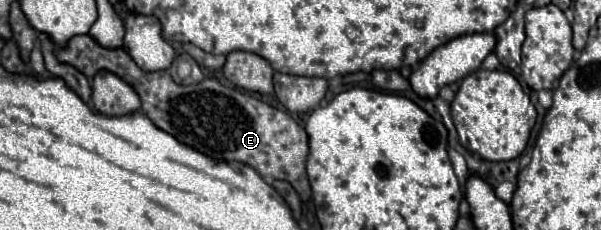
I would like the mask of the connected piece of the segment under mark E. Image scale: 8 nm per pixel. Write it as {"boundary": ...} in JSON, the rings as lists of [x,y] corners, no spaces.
{"boundary":[[[76,35],[64,47],[56,47],[56,57],[78,67],[90,79],[100,69],[116,73],[140,95],[142,113],[146,113],[156,127],[176,135],[178,141],[200,149],[216,161],[240,161],[254,167],[264,177],[272,175],[274,179],[286,179],[294,185],[302,201],[310,199],[310,185],[306,177],[308,137],[288,113],[274,109],[252,95],[224,87],[216,79],[204,79],[194,85],[178,85],[172,81],[168,71],[146,73],[134,65],[124,47],[106,49],[90,35]]]}

